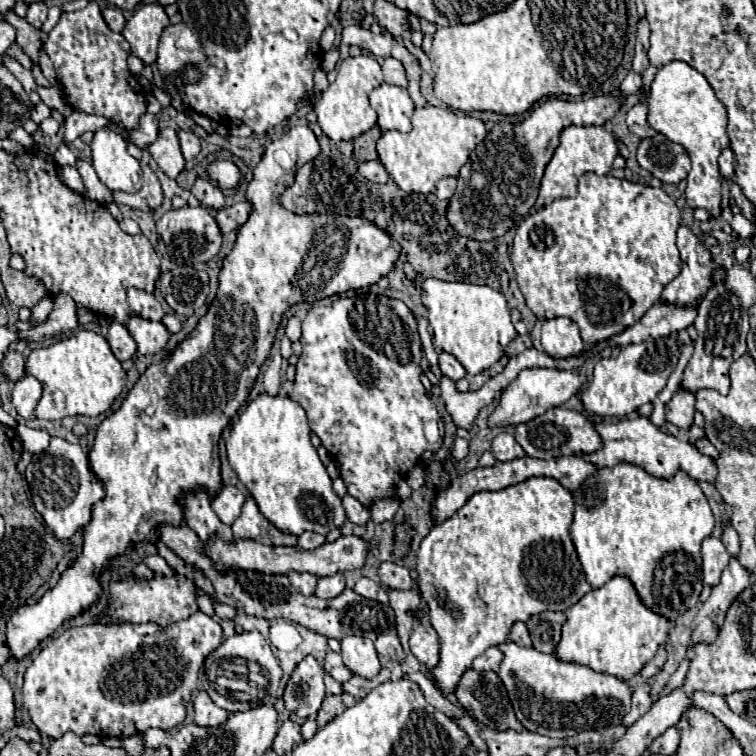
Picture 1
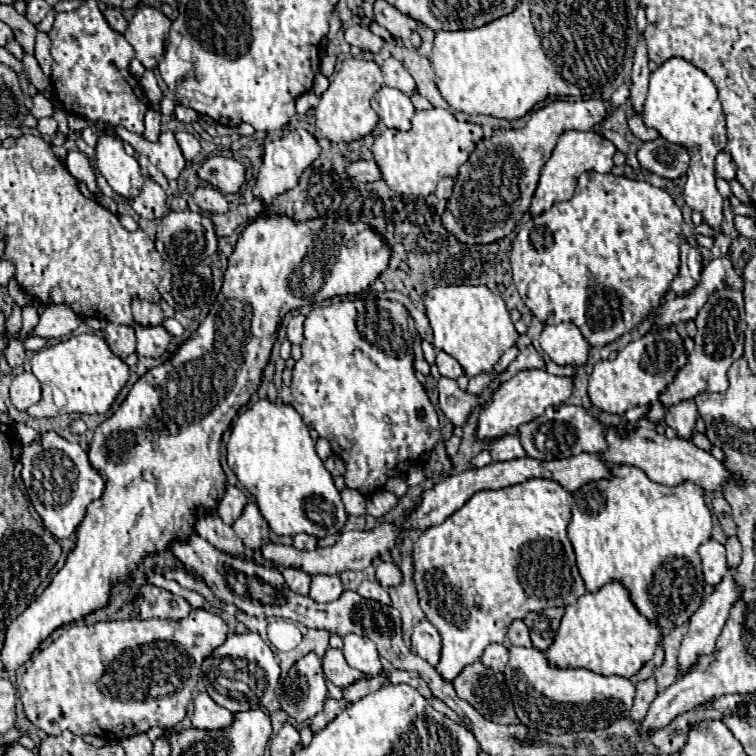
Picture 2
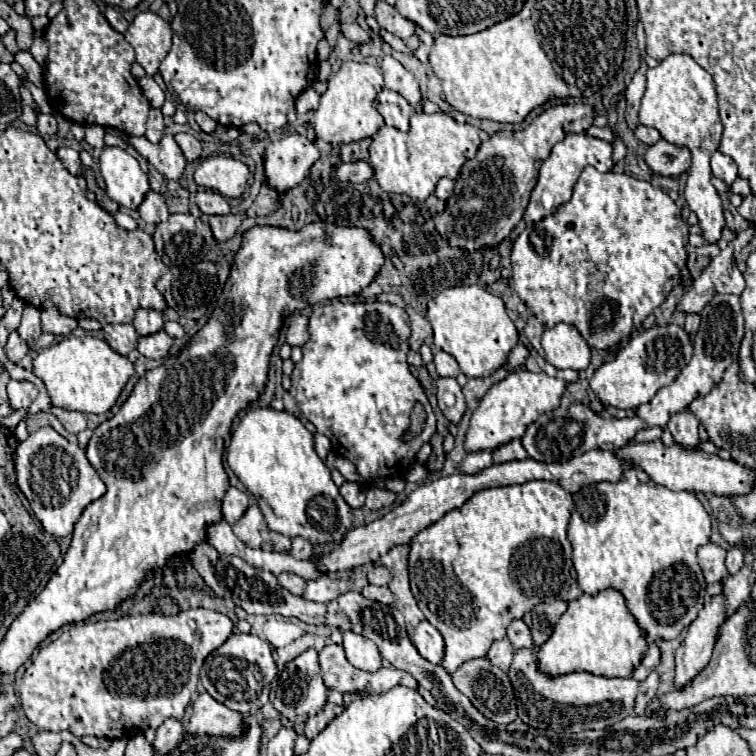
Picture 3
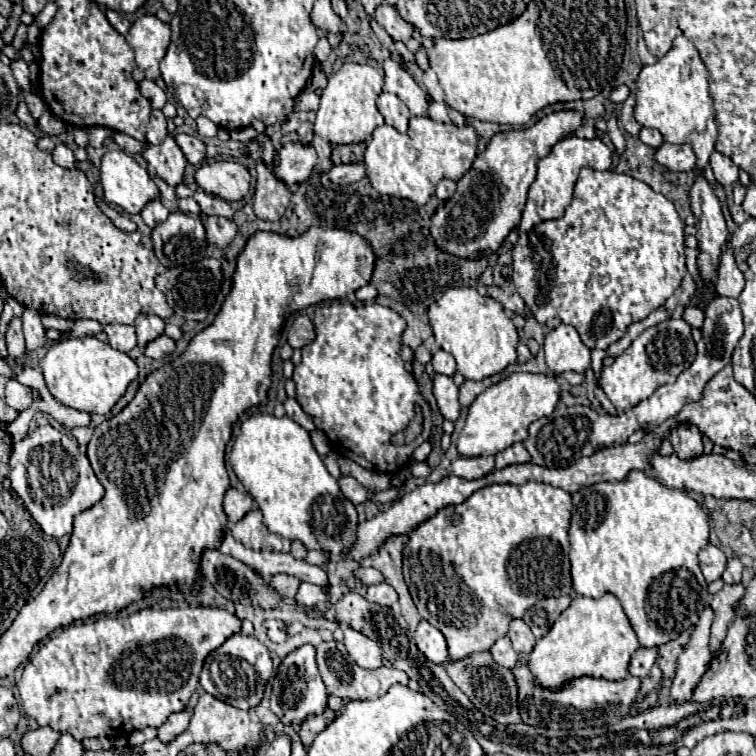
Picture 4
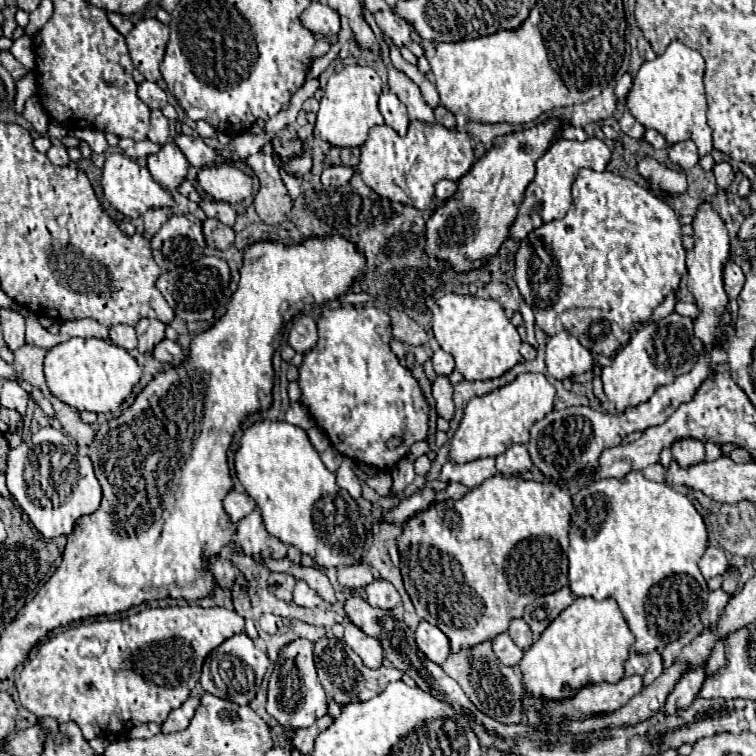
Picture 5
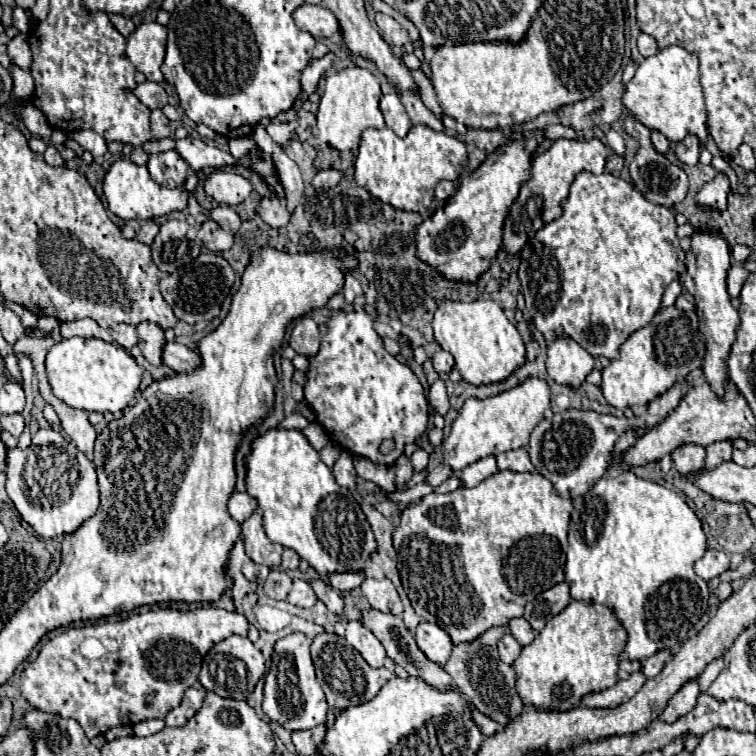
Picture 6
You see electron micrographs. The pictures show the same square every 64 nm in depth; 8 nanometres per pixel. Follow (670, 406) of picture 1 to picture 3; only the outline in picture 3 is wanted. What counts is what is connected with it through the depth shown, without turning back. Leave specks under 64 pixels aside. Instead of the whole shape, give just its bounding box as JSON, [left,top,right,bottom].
[666,408,698,448]

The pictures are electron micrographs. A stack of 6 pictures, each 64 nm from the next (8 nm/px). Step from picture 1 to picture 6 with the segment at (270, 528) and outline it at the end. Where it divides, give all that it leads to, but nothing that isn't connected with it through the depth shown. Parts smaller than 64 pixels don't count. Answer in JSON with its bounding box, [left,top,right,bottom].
[242,510,284,568]

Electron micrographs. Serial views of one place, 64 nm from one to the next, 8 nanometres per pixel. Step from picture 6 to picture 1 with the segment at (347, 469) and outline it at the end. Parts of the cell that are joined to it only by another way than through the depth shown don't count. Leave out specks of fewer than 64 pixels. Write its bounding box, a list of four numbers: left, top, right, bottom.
[342,494,370,526]

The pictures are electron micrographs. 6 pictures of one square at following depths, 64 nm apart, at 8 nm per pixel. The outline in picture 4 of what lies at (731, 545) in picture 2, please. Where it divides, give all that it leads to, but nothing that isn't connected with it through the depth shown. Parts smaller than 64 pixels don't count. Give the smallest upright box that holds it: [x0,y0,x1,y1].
[722,556,744,584]

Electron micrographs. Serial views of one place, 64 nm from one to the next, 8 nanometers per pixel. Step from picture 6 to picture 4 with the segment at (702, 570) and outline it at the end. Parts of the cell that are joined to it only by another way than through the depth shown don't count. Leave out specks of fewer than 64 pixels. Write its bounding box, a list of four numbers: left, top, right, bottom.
[698,544,726,582]

